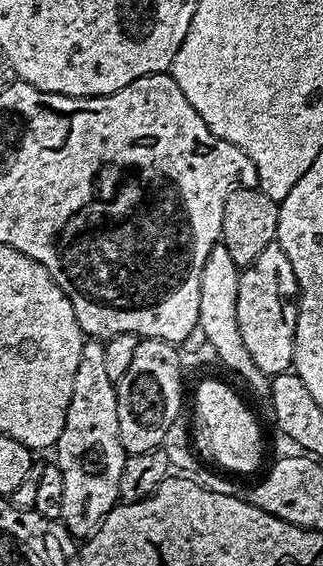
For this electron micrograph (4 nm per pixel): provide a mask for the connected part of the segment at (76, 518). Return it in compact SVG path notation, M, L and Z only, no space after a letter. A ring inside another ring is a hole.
M99 341L84 342L81 361L73 381L65 425L55 442L54 462L65 477L61 522L71 538L86 541L99 531L108 513L120 502L121 469L125 469L128 454L121 445L117 425L117 384L109 381L105 370L105 349Z

